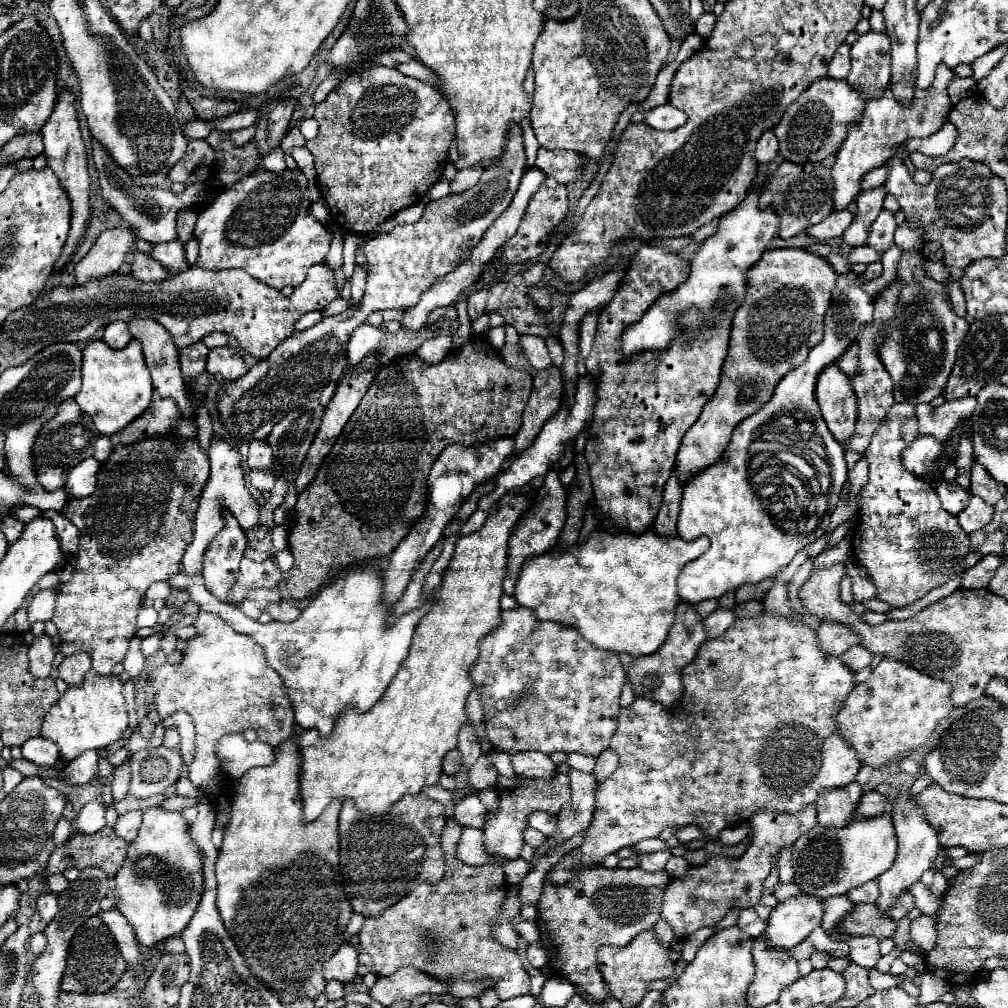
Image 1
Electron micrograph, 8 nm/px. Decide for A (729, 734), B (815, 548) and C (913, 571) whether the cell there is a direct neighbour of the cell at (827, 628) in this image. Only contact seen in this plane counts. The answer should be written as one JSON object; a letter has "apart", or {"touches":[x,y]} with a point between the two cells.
{"A":{"touches":[821,648]},"B":"apart","C":"apart"}

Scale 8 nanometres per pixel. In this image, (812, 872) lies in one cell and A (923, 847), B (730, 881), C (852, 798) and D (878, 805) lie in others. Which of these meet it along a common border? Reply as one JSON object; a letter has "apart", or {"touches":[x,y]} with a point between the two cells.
{"A":{"touches":[897,847]},"B":{"touches":[803,834]},"C":{"touches":[835,826]},"D":{"touches":[878,815]}}

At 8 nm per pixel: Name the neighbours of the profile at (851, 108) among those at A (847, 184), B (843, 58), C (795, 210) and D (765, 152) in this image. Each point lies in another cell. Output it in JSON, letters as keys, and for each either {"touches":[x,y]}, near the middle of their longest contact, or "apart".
{"A":{"touches":[849,125]},"B":{"touches":[835,78]},"C":{"touches":[809,162]},"D":{"touches":[777,140]}}

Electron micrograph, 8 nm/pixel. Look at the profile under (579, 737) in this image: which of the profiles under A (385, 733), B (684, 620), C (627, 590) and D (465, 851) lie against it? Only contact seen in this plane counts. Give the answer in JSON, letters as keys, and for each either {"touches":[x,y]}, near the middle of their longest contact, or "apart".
{"A":{"touches":[479,649]},"B":{"touches":[623,666]},"C":{"touches":[568,626]},"D":"apart"}

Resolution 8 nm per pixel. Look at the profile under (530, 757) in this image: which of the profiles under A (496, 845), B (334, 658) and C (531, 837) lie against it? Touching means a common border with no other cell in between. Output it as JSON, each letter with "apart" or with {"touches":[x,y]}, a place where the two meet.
{"A":{"touches":[536,778]},"B":"apart","C":"apart"}

